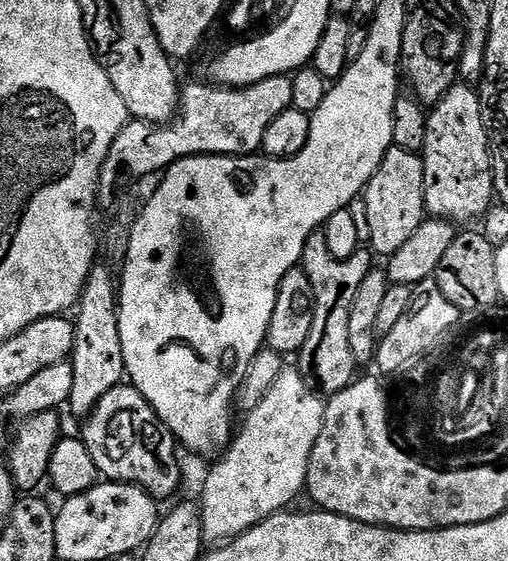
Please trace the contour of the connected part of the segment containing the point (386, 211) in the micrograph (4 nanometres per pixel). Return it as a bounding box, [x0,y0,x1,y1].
[363,147,427,259]

